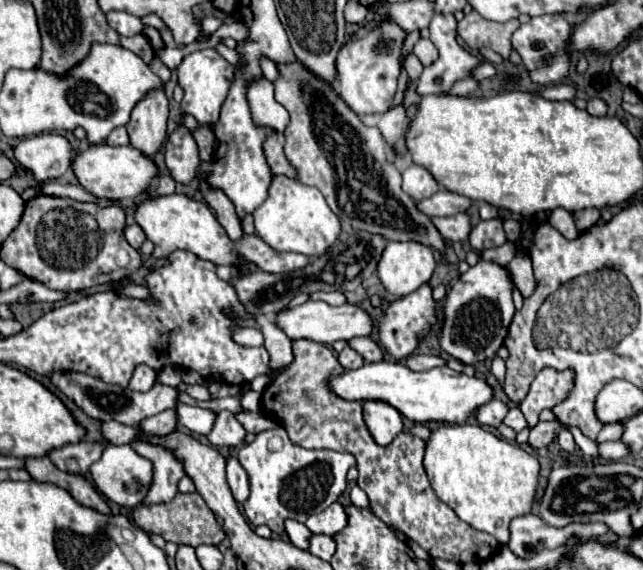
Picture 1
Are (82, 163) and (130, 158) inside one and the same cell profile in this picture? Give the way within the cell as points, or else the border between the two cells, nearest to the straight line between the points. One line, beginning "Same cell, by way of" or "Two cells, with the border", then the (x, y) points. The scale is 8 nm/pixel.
Same cell, by way of (94, 172)

